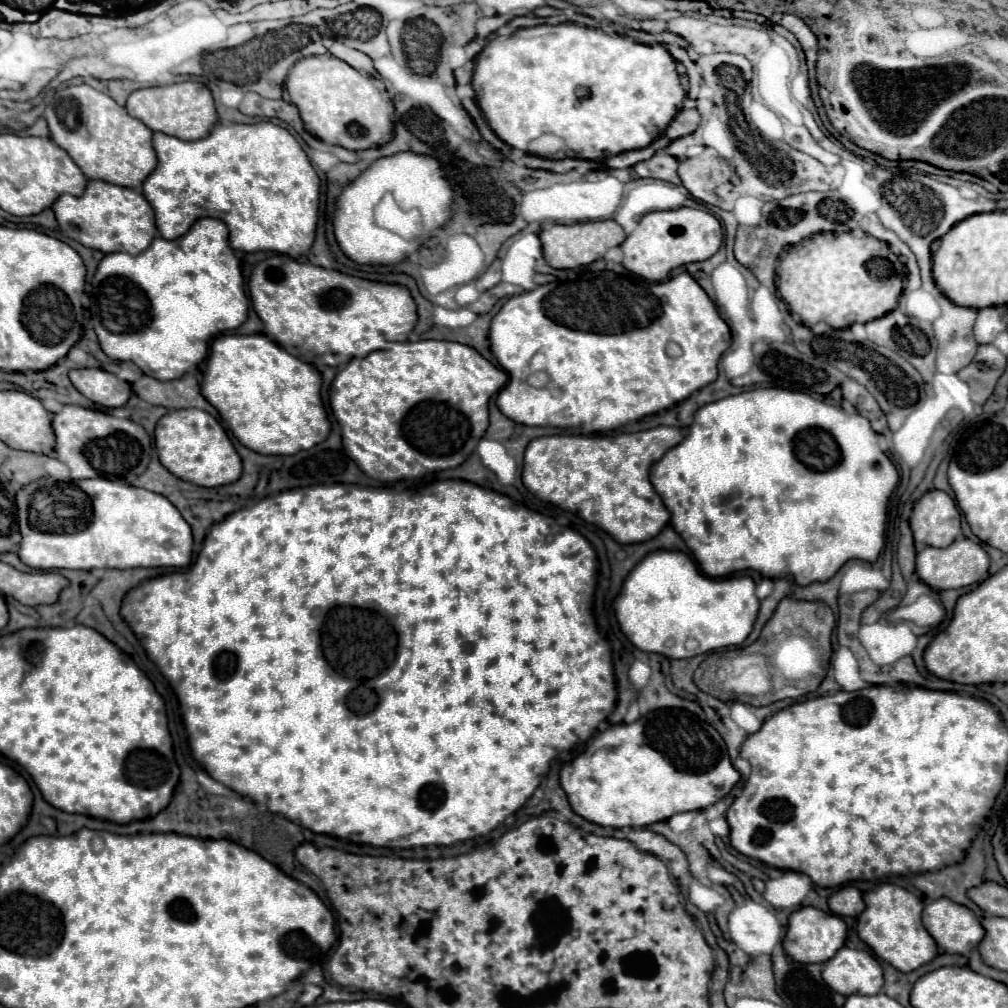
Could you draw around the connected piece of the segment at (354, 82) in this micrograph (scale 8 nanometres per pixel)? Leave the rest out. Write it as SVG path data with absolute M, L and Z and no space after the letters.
M331 53L299 59L287 73L285 89L291 95L291 103L297 105L305 129L329 145L361 151L393 137L395 107L389 95L375 85L373 77L361 75Z

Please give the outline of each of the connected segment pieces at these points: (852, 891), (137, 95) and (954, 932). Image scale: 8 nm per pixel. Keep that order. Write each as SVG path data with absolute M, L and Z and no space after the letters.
M841 887L829 897L829 907L835 915L857 917L865 909L865 903L857 887Z
M197 81L137 89L129 95L125 109L131 117L143 121L151 131L169 133L173 137L181 137L183 141L195 141L195 139L205 137L205 133L209 133L209 129L217 123L211 91L203 83L197 83Z
M951 899L929 901L923 909L923 925L945 953L967 955L985 935L975 913Z

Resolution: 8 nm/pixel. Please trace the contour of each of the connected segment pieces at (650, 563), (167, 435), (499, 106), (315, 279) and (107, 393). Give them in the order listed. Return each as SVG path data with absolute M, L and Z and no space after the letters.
M659 549L639 561L627 575L621 593L613 601L615 617L625 637L641 651L661 653L669 659L689 659L713 649L741 645L753 629L759 613L759 599L755 595L755 583L749 575L711 579L705 577L695 561L683 551Z
M173 409L165 413L155 427L155 447L159 461L175 477L201 485L201 487L219 487L239 479L241 459L233 449L225 429L215 417L201 409Z
M577 23L523 27L509 37L497 35L477 55L471 87L487 123L507 145L527 151L533 139L553 133L565 141L567 157L589 161L647 147L665 131L685 99L675 71L675 59L663 45L643 45L621 35L611 37L601 29L581 27Z
M271 255L253 267L249 277L249 295L265 331L297 359L315 365L341 367L353 357L365 357L371 351L387 347L387 341L407 341L417 323L417 307L403 285L373 283L359 277L343 275L339 271L323 269L311 263L299 263L287 255Z
M97 367L73 369L69 371L69 379L77 391L103 407L123 407L131 397L131 385L127 381Z

